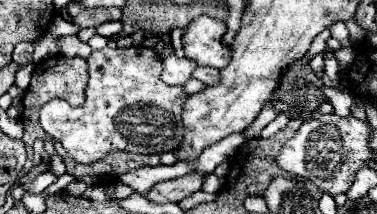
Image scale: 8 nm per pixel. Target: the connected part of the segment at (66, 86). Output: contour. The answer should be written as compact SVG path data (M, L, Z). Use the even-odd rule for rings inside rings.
M52 56L52 58L46 58L44 62L40 62L36 66L36 72L32 74L32 80L30 80L30 86L28 90L24 92L24 120L26 118L26 112L32 112L32 122L36 120L42 104L50 98L66 98L72 106L80 106L80 102L84 102L84 90L86 90L86 84L88 84L88 64L84 58L64 58L64 56Z

